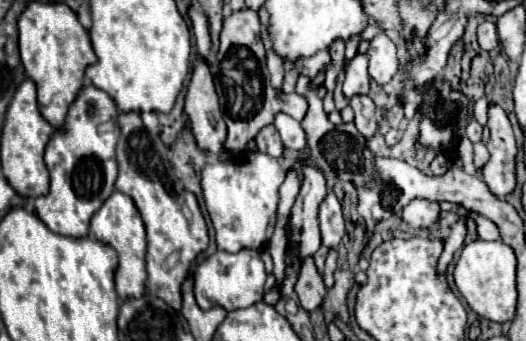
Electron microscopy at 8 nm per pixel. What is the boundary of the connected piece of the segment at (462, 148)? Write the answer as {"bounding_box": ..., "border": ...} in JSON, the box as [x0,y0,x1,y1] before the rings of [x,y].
{"bounding_box":[457,137,479,175],"border":[[[467,137],[459,139],[457,151],[459,151],[459,157],[463,161],[463,171],[469,175],[479,175],[479,169],[473,165],[473,143]]]}

